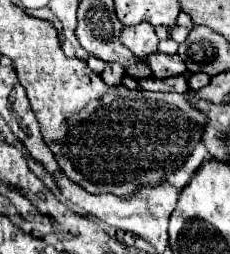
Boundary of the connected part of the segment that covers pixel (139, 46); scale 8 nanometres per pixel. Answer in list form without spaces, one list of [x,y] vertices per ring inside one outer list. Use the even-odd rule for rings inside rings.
[[[137,23],[131,27],[125,27],[119,35],[121,43],[137,57],[137,59],[145,59],[147,55],[157,51],[157,35],[153,31],[153,25],[149,23]]]

